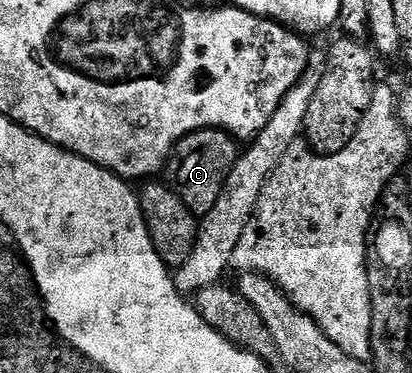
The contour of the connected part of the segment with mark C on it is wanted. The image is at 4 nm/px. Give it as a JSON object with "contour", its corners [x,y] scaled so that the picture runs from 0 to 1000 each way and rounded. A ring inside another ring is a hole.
{"contour":[[[510,343],[471,349],[420,394],[405,437],[405,493],[468,574],[493,579],[522,558],[532,515],[541,515],[541,493],[551,493],[551,472],[561,472],[561,450],[570,450],[580,421],[573,378],[578,373],[558,351]]]}

